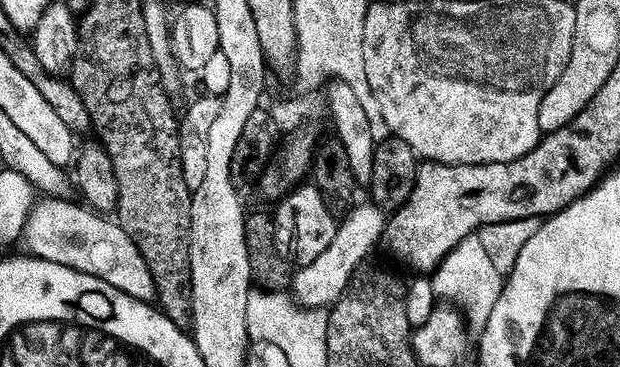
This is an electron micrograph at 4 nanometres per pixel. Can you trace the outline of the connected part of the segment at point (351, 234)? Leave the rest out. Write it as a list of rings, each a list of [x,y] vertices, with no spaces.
[[[374,203],[367,205],[356,204],[354,208],[338,222],[333,243],[313,259],[313,263],[302,266],[294,274],[293,290],[298,304],[303,307],[331,307],[342,295],[350,281],[351,273],[368,260],[367,252],[371,244],[378,242],[383,236],[385,224],[384,210],[379,209]]]

